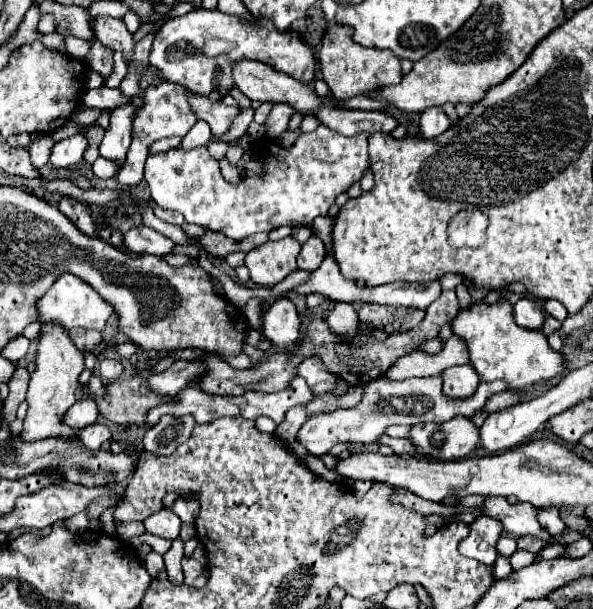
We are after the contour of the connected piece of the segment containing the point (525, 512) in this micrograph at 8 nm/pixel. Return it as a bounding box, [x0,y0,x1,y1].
[483,498,553,544]

